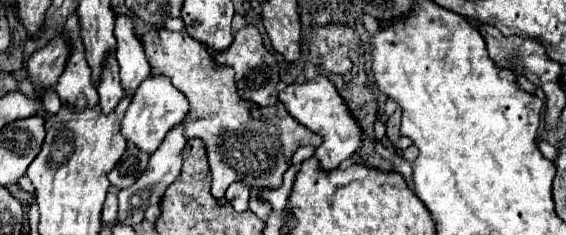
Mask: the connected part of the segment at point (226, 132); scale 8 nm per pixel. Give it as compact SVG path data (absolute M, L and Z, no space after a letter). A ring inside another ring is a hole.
M157 28L139 36L151 64L151 76L171 78L171 82L189 98L191 108L183 120L183 134L185 138L199 138L205 142L213 176L211 194L215 198L221 198L233 182L243 182L251 188L279 188L293 152L301 146L317 148L321 144L321 136L299 124L281 102L261 108L263 120L255 120L249 114L251 104L237 96L233 68L217 64L205 46L187 32Z

